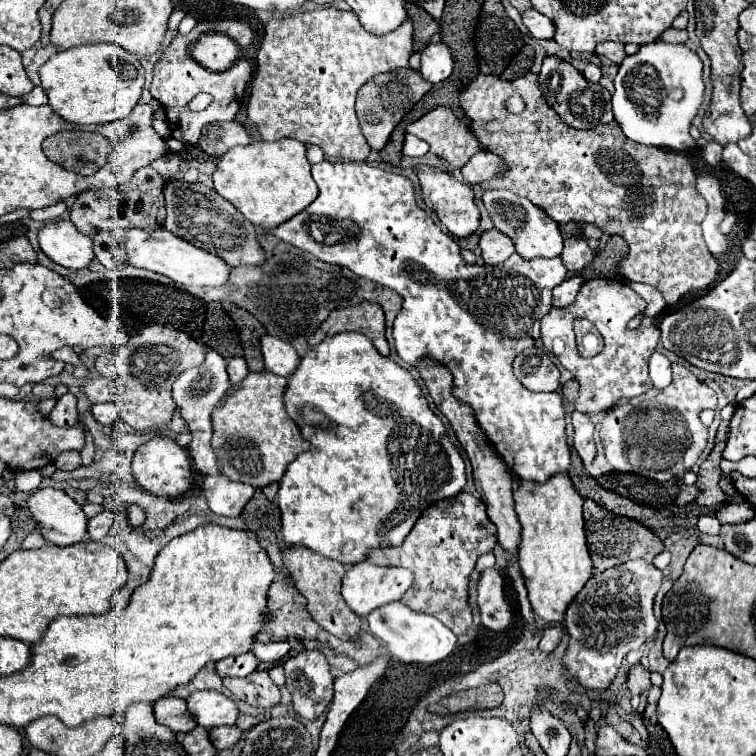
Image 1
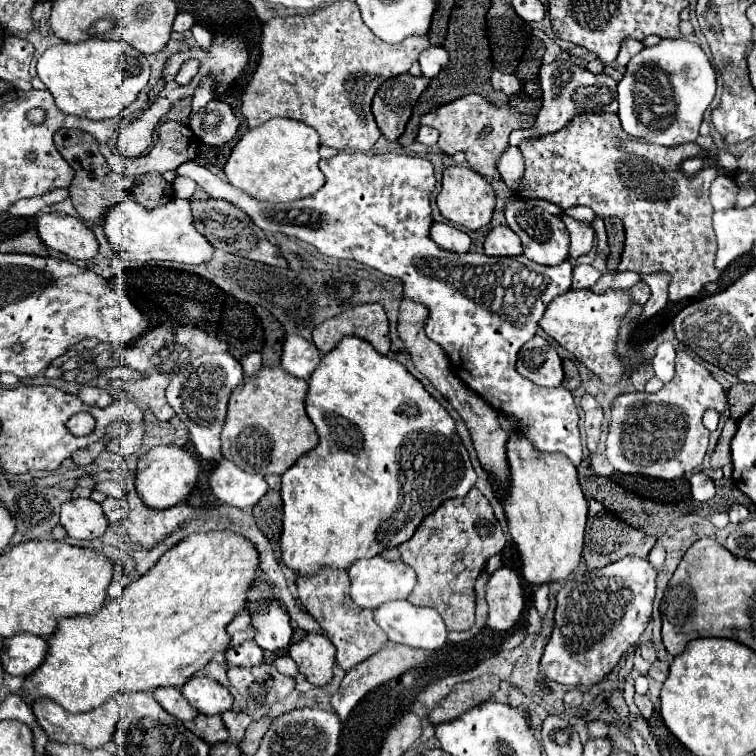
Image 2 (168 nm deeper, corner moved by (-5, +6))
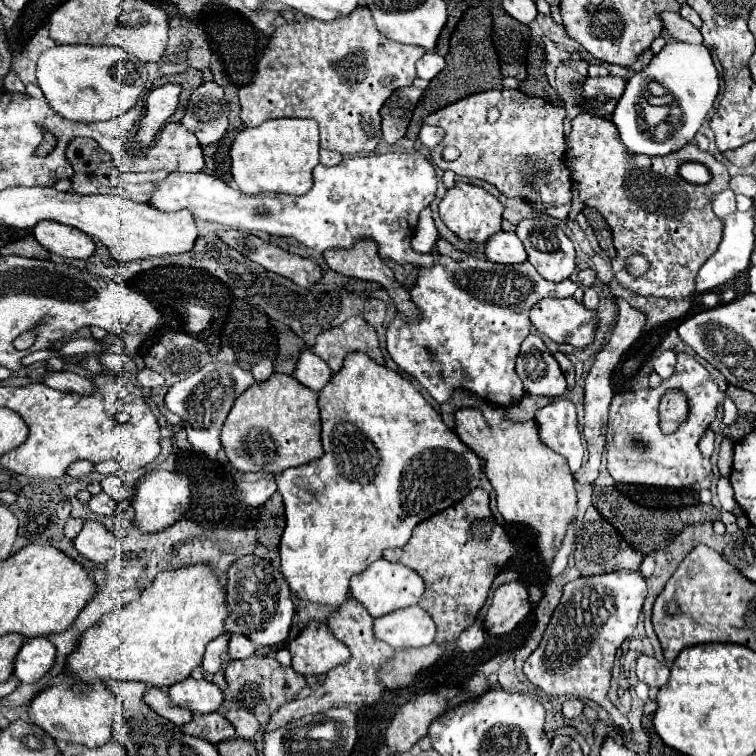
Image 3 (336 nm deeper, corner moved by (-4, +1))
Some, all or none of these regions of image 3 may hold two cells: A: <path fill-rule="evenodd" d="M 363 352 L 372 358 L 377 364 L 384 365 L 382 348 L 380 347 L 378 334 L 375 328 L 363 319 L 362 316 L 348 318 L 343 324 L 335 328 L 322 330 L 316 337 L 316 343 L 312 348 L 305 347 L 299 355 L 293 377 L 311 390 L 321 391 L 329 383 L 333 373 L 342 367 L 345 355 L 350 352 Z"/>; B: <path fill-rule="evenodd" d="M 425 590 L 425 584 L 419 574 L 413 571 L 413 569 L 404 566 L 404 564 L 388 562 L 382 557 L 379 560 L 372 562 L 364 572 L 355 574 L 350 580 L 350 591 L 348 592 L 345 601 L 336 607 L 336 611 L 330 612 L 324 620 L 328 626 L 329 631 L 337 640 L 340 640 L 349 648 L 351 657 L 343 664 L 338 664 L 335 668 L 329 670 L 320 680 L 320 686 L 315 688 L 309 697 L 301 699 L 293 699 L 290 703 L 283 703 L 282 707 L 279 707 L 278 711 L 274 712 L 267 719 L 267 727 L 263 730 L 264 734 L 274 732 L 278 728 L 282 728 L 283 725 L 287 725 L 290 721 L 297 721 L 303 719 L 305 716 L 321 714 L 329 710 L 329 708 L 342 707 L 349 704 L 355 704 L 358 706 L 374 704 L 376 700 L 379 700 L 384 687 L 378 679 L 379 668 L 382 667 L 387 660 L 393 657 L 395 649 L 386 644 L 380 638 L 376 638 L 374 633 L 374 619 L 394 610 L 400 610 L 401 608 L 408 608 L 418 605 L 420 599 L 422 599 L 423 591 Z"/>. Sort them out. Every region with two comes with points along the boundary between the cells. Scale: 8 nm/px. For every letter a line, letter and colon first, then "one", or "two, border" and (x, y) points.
A: two, border (311, 348), (322, 360), (334, 372)
B: two, border (349, 591), (362, 605), (373, 619)

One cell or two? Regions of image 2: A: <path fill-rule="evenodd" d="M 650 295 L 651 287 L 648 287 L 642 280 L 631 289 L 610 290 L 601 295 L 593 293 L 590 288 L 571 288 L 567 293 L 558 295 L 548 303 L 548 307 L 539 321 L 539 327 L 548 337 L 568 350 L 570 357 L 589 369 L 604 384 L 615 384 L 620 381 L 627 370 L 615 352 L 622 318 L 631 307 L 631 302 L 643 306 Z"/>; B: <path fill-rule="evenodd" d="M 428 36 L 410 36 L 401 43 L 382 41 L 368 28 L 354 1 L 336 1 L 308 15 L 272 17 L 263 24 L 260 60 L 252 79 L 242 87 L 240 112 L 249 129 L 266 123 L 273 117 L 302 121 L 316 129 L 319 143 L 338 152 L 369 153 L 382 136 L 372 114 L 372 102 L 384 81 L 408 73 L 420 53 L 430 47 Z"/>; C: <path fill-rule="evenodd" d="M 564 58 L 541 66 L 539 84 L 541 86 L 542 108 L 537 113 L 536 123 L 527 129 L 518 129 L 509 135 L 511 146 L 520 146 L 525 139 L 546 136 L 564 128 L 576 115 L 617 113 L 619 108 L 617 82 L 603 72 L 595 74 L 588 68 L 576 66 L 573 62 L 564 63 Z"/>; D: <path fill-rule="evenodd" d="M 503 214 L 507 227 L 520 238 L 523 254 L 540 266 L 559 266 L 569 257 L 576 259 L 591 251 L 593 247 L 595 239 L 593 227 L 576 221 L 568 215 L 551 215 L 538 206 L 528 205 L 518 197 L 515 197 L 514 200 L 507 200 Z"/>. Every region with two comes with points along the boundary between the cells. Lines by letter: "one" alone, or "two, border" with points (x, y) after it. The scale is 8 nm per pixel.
A: one
B: one
C: one
D: two, border (559, 216), (569, 236), (569, 256)

